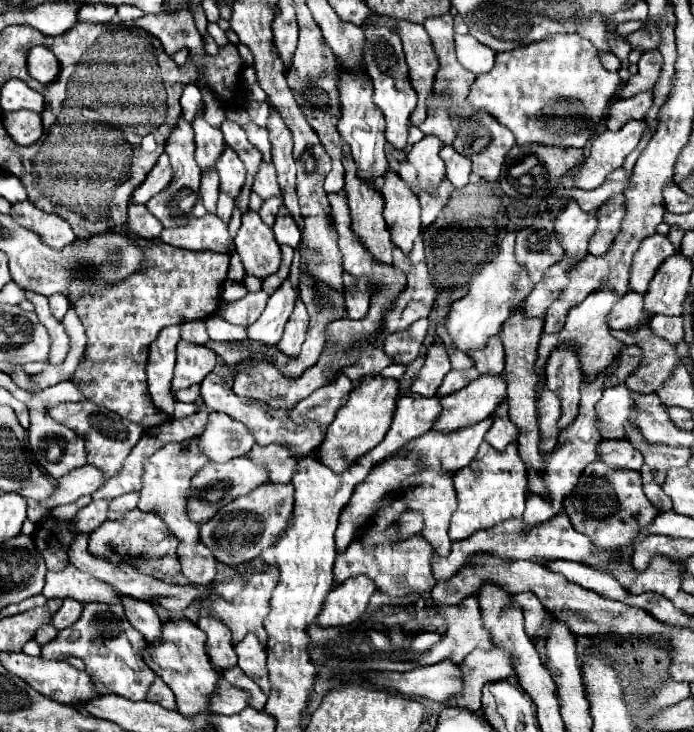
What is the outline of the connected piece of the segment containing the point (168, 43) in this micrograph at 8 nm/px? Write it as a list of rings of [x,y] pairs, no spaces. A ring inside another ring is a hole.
[[[188,10],[176,14],[148,14],[136,20],[130,20],[130,26],[142,28],[148,34],[156,36],[162,42],[162,50],[174,58],[182,48],[188,48],[192,60],[200,62],[206,56],[204,40],[194,26],[194,18]]]

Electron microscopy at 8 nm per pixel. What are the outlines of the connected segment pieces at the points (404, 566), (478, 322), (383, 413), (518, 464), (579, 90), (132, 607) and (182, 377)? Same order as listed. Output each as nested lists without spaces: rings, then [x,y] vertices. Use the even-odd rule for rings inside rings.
[[[394,522],[386,530],[376,534],[364,534],[350,542],[350,546],[344,552],[338,552],[336,564],[334,564],[334,576],[336,582],[344,582],[350,576],[364,574],[368,576],[380,592],[390,596],[402,596],[410,592],[428,592],[436,584],[432,576],[430,560],[434,556],[434,548],[424,540],[422,534],[414,534],[404,538],[400,526]]]
[[[512,230],[504,236],[498,254],[474,278],[468,294],[464,298],[456,300],[450,308],[446,328],[454,340],[454,346],[462,352],[482,348],[490,336],[500,334],[504,322],[510,318],[510,314],[516,308],[520,308],[520,304],[526,300],[526,296],[534,288],[526,266],[522,266],[514,256],[514,240],[516,240],[516,232]]]
[[[364,376],[360,384],[350,392],[348,402],[336,412],[334,422],[328,426],[324,442],[316,448],[316,458],[320,464],[332,468],[332,472],[342,474],[346,468],[356,464],[360,456],[380,444],[384,434],[390,428],[394,404],[398,394],[398,382],[382,376]]]
[[[484,442],[474,460],[454,476],[458,508],[450,520],[450,540],[464,540],[478,530],[522,516],[526,504],[526,484],[528,470],[516,452],[516,444],[508,444],[504,452],[496,452],[488,442]]]
[[[556,34],[548,40],[540,40],[536,44],[528,44],[528,48],[516,48],[512,52],[496,54],[494,68],[486,74],[480,74],[474,84],[470,86],[468,102],[474,110],[484,110],[496,120],[500,120],[502,126],[510,128],[516,136],[516,144],[546,144],[546,146],[562,146],[562,148],[584,148],[588,140],[598,130],[598,124],[602,124],[604,116],[608,114],[610,102],[616,96],[622,80],[618,72],[610,72],[602,66],[600,54],[596,46],[582,38],[580,34]],[[572,96],[590,96],[590,116],[582,114],[566,114],[564,108],[588,108],[582,98],[582,102],[576,104]]]
[[[124,596],[124,608],[126,608],[126,618],[130,620],[130,624],[146,638],[148,644],[160,638],[162,622],[156,616],[156,610],[152,604]]]
[[[180,340],[176,346],[176,366],[174,366],[172,388],[180,390],[192,384],[200,384],[200,380],[204,380],[204,376],[212,372],[216,362],[218,362],[218,356],[204,344]]]

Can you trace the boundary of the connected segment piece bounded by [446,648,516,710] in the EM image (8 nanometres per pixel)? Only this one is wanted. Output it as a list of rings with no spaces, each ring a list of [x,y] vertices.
[[[492,648],[492,650],[476,650],[470,652],[464,662],[464,696],[460,700],[446,700],[450,706],[462,706],[468,710],[480,708],[480,692],[484,684],[506,680],[516,676],[514,656],[506,648]]]

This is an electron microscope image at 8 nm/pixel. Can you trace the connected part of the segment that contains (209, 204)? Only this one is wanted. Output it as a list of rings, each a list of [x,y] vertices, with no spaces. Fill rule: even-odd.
[[[208,170],[208,172],[202,172],[202,186],[200,186],[200,198],[206,206],[208,212],[214,212],[216,210],[216,204],[219,197],[219,175],[216,170]]]

